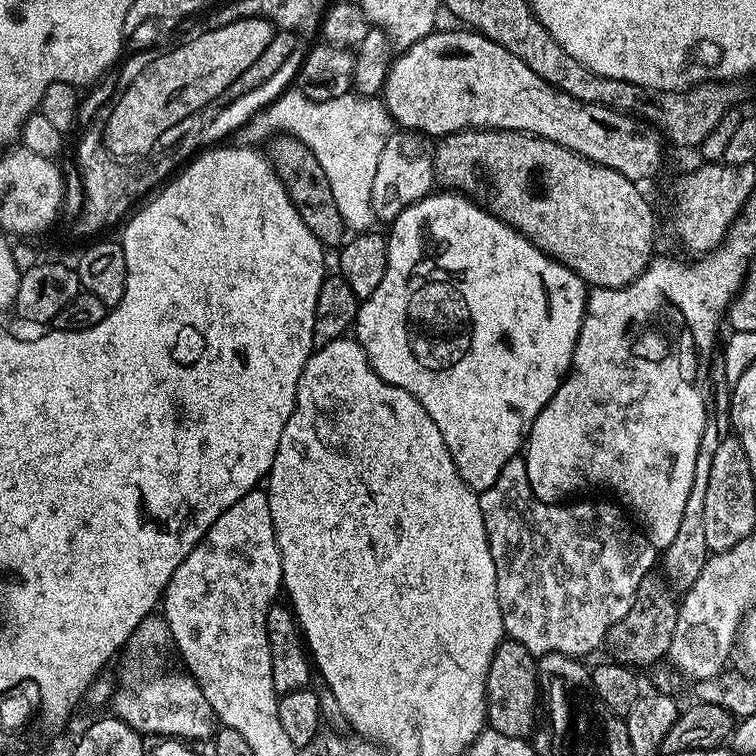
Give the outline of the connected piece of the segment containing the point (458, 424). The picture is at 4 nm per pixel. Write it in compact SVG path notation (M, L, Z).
M436 190L423 196L418 202L406 206L398 218L391 221L388 237L388 261L386 274L382 274L382 282L370 298L366 298L356 309L354 339L364 348L368 365L376 371L378 378L388 384L406 390L422 407L430 418L434 418L434 426L442 433L442 442L446 442L446 450L450 450L450 458L456 467L456 473L479 494L490 490L494 482L498 482L498 474L502 474L502 466L521 455L527 441L528 432L534 426L534 418L542 414L546 402L554 398L560 381L568 374L574 358L574 346L578 342L578 330L582 330L582 318L586 310L589 289L584 281L578 278L566 266L552 260L538 246L534 246L520 232L514 231L506 222L502 222L494 214L480 207L470 196L455 190Z

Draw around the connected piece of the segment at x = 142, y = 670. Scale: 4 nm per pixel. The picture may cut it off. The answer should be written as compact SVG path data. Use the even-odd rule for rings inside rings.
M153 614L138 622L134 634L126 645L126 652L132 657L125 662L124 669L120 672L120 684L118 680L118 687L110 701L111 711L119 720L126 722L126 726L140 733L141 737L176 736L185 742L208 740L217 731L218 717L213 712L210 702L206 702L206 694L202 694L200 685L194 677L187 671L175 672L174 669L167 668L168 648L170 652L172 647L172 631L169 630L163 615Z

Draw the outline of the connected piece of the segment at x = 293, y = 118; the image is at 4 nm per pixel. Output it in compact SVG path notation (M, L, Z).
M296 88L287 90L271 105L254 113L241 128L235 131L234 139L236 139L235 143L240 146L260 146L276 133L297 137L316 156L316 160L326 174L338 213L340 213L345 227L352 232L361 232L371 229L376 220L372 208L375 171L378 170L382 150L395 128L396 123L384 106L381 97L360 96L351 92L324 102L314 102Z

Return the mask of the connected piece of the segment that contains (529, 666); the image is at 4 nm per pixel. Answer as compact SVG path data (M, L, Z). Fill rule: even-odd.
M511 638L500 641L498 650L490 662L486 678L487 727L498 734L506 734L519 740L531 737L538 724L538 681L536 660L522 642ZM537 712L537 720L536 720Z

